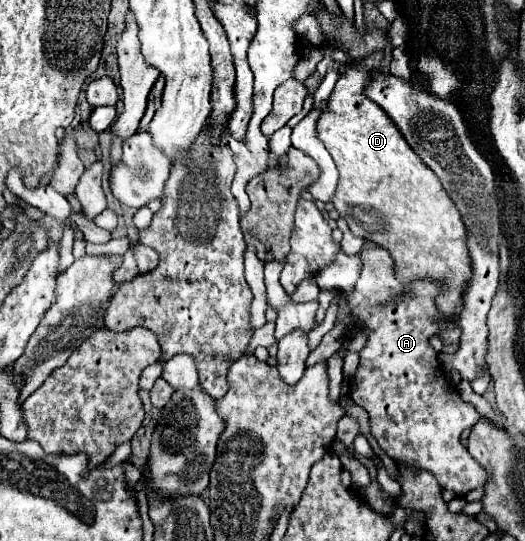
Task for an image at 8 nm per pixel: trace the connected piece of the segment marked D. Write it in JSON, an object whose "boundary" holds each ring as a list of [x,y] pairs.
{"boundary":[[[383,52],[371,54],[361,64],[351,64],[345,68],[341,78],[335,84],[333,94],[327,100],[327,108],[321,112],[317,120],[317,136],[323,140],[325,148],[331,152],[337,170],[339,170],[339,186],[333,198],[333,206],[341,218],[347,220],[351,232],[355,236],[363,236],[381,248],[385,248],[395,260],[395,276],[403,284],[411,284],[415,280],[435,280],[443,286],[443,290],[435,296],[437,310],[451,320],[463,308],[463,292],[471,280],[471,258],[467,248],[467,230],[451,196],[441,186],[439,178],[415,156],[413,148],[405,142],[403,134],[389,120],[389,116],[367,96],[363,96],[363,88],[369,82],[371,70],[375,70],[383,60]]]}

